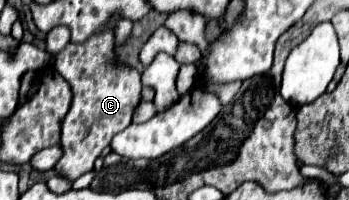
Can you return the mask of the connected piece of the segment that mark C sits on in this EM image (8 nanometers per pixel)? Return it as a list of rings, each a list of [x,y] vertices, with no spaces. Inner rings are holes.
[[[117,17],[107,21],[107,29],[91,36],[83,43],[69,43],[55,55],[51,65],[71,85],[73,103],[63,119],[61,147],[63,157],[55,165],[61,177],[75,181],[79,175],[93,169],[95,159],[111,143],[111,139],[129,127],[135,107],[141,101],[141,75],[131,67],[113,65],[113,27]]]

